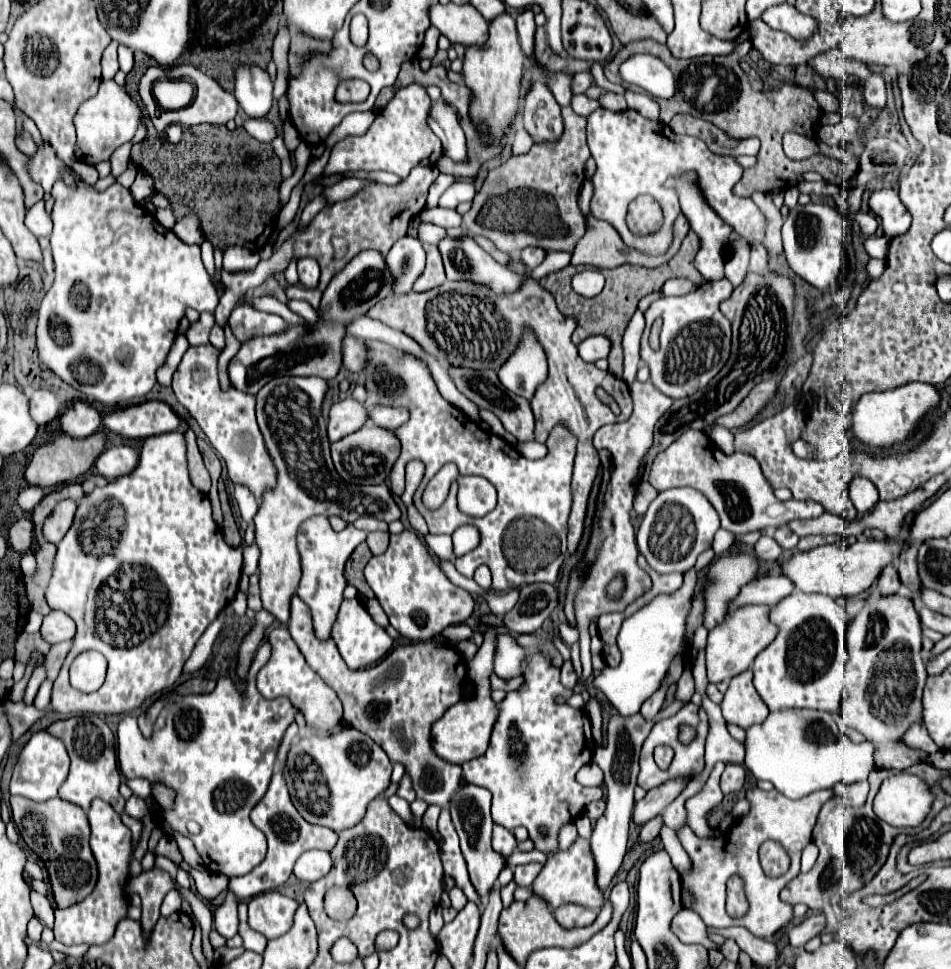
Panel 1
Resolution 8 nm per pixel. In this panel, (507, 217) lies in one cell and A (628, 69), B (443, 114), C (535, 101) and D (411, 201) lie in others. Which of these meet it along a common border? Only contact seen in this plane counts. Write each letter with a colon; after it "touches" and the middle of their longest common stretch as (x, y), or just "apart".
A: apart
B: apart
C: touches (561, 134)
D: apart

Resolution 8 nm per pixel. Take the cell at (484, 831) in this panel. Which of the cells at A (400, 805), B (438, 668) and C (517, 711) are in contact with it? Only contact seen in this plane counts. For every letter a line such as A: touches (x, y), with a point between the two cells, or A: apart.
A: apart
B: touches (452, 796)
C: touches (491, 796)

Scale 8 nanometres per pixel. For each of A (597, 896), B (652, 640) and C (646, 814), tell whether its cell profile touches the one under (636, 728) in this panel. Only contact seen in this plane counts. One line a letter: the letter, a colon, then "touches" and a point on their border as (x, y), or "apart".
A: touches (595, 868)
B: touches (627, 714)
C: touches (632, 809)

